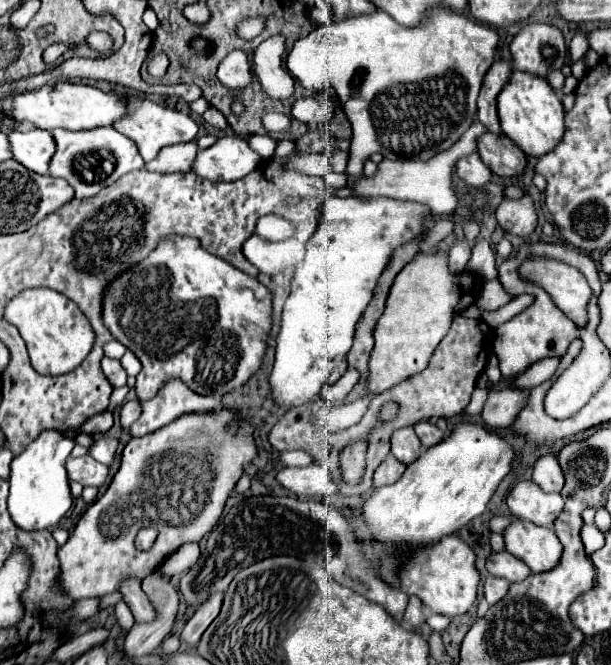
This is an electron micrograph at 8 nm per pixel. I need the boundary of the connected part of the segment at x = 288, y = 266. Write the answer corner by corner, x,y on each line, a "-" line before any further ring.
254,233
244,241
242,253
260,271
264,271
268,275
280,274
280,280
277,281
277,285
279,285
277,287
280,289
279,297
286,301
290,293
294,271
298,263
304,261
305,244
298,239
268,241
268,239
260,237
258,233

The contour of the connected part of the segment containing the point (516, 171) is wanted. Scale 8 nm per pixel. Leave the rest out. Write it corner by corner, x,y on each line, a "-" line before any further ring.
484,133
478,137
478,153
484,165
500,177
520,175
526,167
526,155
508,137
494,137
492,133

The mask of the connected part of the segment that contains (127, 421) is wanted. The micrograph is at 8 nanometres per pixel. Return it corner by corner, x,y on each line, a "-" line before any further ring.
136,397
128,399
124,405
122,405
122,413
120,413
120,423
122,427
130,427
138,417
140,417
140,401

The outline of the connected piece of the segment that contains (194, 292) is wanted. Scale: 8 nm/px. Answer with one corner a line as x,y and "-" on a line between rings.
168,235
156,249
132,269
108,283
102,297
102,321
108,331
126,345
140,361
142,371
136,377
136,395
140,401
152,399
160,385
170,379
184,381
194,393
224,395
242,385
262,363
266,337
270,331
270,291
256,279
236,269
228,261
204,251
194,237

